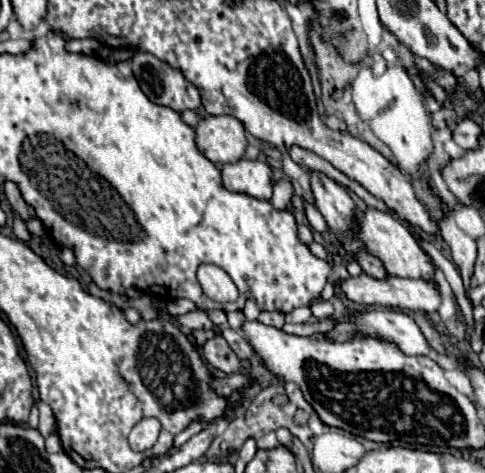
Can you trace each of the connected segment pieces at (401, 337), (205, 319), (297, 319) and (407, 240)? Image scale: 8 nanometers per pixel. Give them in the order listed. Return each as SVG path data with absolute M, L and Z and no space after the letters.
M370 310L366 314L356 312L356 314L352 314L350 322L338 322L332 330L326 332L326 336L332 338L334 342L348 342L348 340L356 338L356 334L360 334L360 338L366 338L366 336L384 338L384 342L392 342L398 350L402 350L404 354L410 354L410 356L418 356L418 354L428 356L428 354L432 354L432 348L428 346L428 342L422 336L420 328L404 312L394 312L394 310Z
M196 308L196 310L188 312L188 314L174 316L174 318L176 318L176 322L178 322L182 328L188 328L188 330L211 330L214 326L206 310L202 310L202 308Z
M309 306L300 307L294 309L292 312L285 314L285 322L288 323L288 319L294 323L302 324L309 321L312 313Z
M366 208L366 212L356 214L356 226L358 226L358 234L356 238L364 244L364 248L382 262L386 274L390 276L400 276L400 278L426 278L432 280L432 260L426 256L426 252L420 248L420 244L414 240L414 236L410 234L408 226L404 222L400 222L398 218L374 210L374 208Z

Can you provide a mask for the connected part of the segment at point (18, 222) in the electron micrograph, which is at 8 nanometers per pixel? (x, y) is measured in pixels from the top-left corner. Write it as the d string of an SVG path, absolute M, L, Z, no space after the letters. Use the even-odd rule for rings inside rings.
M17 215L14 217L13 233L23 242L28 242L31 239L31 234L28 231L25 222Z

